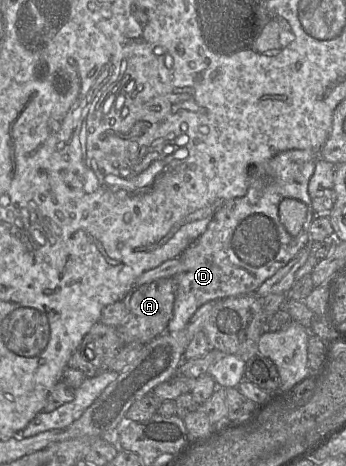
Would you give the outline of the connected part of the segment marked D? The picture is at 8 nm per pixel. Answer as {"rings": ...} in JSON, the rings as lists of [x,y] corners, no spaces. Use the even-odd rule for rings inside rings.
{"rings":[[[293,149],[281,152],[250,169],[246,195],[230,200],[221,206],[215,212],[204,233],[179,256],[180,270],[172,277],[175,281],[173,314],[166,332],[178,332],[185,329],[196,310],[208,301],[255,294],[267,279],[284,267],[308,244],[308,229],[314,219],[308,186],[318,158],[321,158],[319,152],[314,150]],[[285,198],[300,200],[307,206],[306,219],[297,236],[291,236],[279,218],[279,204]]]}

